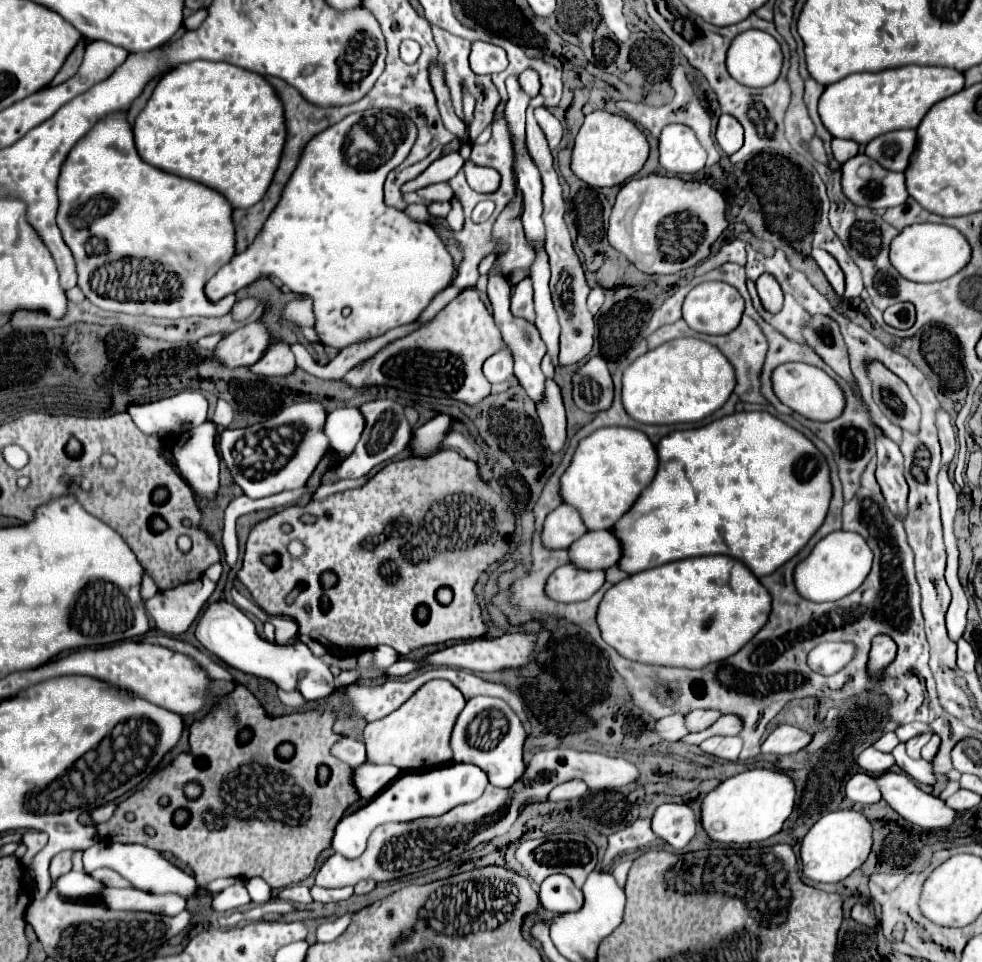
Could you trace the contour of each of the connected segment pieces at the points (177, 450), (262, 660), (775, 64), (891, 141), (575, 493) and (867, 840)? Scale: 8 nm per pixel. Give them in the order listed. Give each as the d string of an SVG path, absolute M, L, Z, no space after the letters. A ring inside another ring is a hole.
M204 422L202 426L182 434L172 448L174 464L180 476L196 496L202 496L206 500L216 500L220 488L220 458L214 446L214 438L216 424Z
M214 602L206 608L206 612L198 620L196 638L208 652L218 656L228 666L232 666L244 674L272 680L278 688L282 688L286 692L296 688L296 678L304 670L306 676L302 678L302 694L306 700L320 700L320 698L326 698L332 694L332 680L334 680L332 666L340 666L340 670L344 670L344 672L358 672L358 680L376 680L376 678L386 676L386 670L398 660L398 654L394 648L378 646L378 648L374 648L372 664L362 668L358 664L356 656L338 658L328 652L324 656L314 656L314 652L304 642L296 642L296 644L268 642L268 640L260 638L252 620L240 608L228 602Z
M746 30L732 40L726 68L730 76L744 86L770 86L782 68L780 44L762 30Z
M896 130L882 134L868 142L866 156L876 160L882 168L892 172L904 172L908 166L908 158L916 144L916 132L914 130Z
M618 426L600 428L580 440L570 466L560 476L562 504L572 506L580 514L586 530L608 530L634 504L634 500L640 496L642 488L646 488L650 484L652 476L656 474L656 466L658 466L656 448L644 432L632 430L632 428L618 428Z
M838 810L822 816L804 836L800 858L802 872L812 882L840 882L858 870L872 848L872 826L870 822L854 810Z

